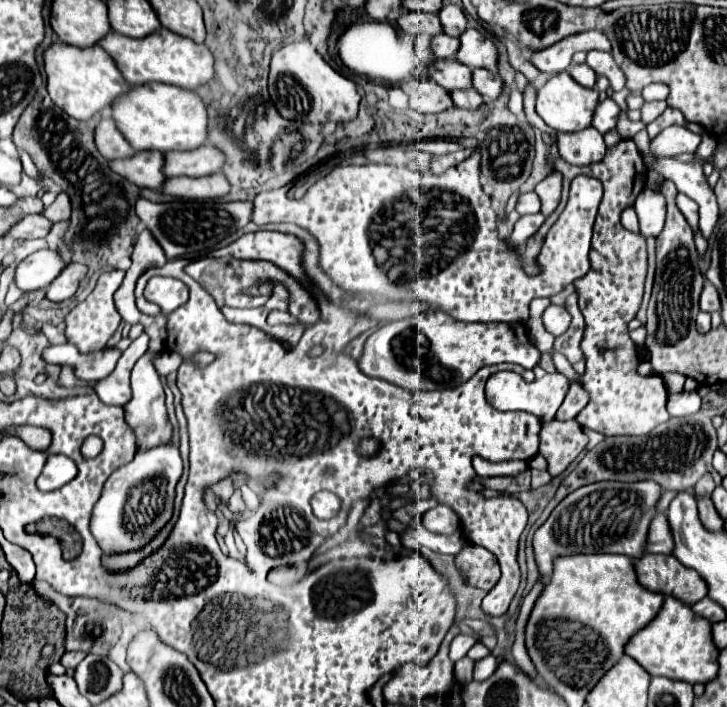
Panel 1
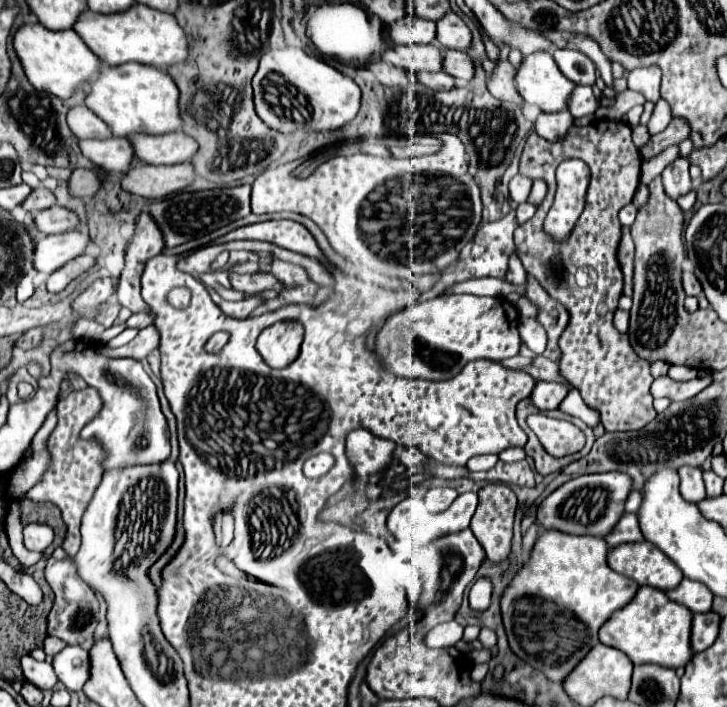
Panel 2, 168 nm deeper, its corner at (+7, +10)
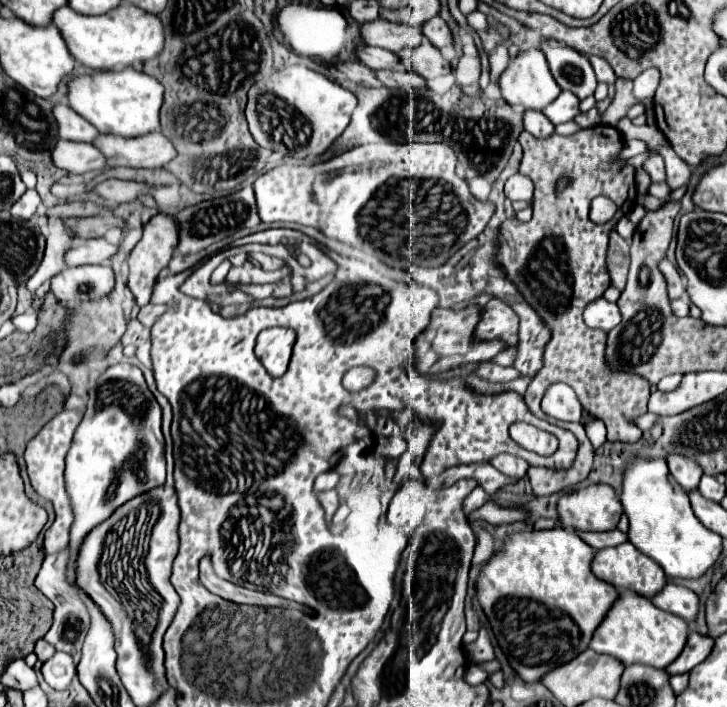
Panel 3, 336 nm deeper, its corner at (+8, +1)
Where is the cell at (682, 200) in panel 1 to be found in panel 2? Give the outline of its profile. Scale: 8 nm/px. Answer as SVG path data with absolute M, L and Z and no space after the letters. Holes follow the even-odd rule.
M679 157L663 169L663 187L671 199L677 199L677 197L681 197L693 189L687 159Z

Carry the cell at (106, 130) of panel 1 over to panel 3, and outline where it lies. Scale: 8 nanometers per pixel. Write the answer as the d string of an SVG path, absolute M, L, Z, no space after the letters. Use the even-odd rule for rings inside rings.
M56 104L52 108L54 120L58 124L58 136L62 140L76 140L76 142L92 142L96 138L98 130L86 122L82 116L78 116L70 106Z

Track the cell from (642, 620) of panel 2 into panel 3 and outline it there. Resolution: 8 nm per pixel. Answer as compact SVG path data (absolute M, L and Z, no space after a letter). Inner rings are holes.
M622 590L606 612L600 626L594 630L590 648L600 654L610 654L618 658L622 664L648 664L656 668L666 668L668 662L676 660L676 654L684 648L688 638L688 626L682 618L676 618L656 606L652 602L632 590Z

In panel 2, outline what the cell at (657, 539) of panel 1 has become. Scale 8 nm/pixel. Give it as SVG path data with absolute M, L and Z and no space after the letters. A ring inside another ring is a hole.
M625 513L623 519L613 529L613 533L609 537L605 537L605 541L609 543L609 547L621 545L621 543L631 543L631 541L645 541L641 527L639 527L637 513Z

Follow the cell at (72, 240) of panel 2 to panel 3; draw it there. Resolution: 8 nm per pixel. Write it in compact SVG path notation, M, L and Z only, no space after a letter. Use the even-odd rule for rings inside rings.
M92 238L92 240L80 240L72 250L68 250L66 266L82 266L82 264L106 264L114 254L118 252L118 246L104 240L104 238Z

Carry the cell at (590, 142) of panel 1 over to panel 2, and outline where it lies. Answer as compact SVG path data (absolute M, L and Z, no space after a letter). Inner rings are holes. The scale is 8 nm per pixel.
M569 111L561 113L541 113L535 121L535 133L547 141L565 139L569 129L575 125L575 119Z

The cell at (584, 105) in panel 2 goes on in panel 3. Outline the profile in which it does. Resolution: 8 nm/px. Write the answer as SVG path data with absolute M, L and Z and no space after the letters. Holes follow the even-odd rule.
M562 90L560 96L542 110L542 114L552 124L562 124L562 122L572 120L578 114L578 104L580 104L580 100L574 94L570 94L568 90Z

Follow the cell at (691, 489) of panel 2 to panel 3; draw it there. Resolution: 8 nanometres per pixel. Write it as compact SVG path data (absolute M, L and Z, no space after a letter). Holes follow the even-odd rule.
M668 454L666 458L670 474L684 486L686 492L694 490L702 478L702 468L694 458L682 456L682 454Z

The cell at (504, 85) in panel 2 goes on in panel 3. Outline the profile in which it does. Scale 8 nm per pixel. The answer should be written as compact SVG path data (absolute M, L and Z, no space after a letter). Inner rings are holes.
M504 44L496 46L490 54L488 54L488 60L490 60L490 80L496 84L496 78L504 72L504 68L508 66L508 50Z

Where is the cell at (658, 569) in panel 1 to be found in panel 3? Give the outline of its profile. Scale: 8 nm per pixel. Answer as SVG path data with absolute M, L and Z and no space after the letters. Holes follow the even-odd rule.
M624 542L614 548L596 550L596 554L592 558L592 574L596 578L612 584L614 588L620 588L620 590L632 588L636 594L642 594L646 598L652 598L654 594L658 594L662 590L662 586L666 584L664 570L660 570L660 566L656 566L656 562L652 562L650 558L644 558L644 554L640 554L630 542Z

